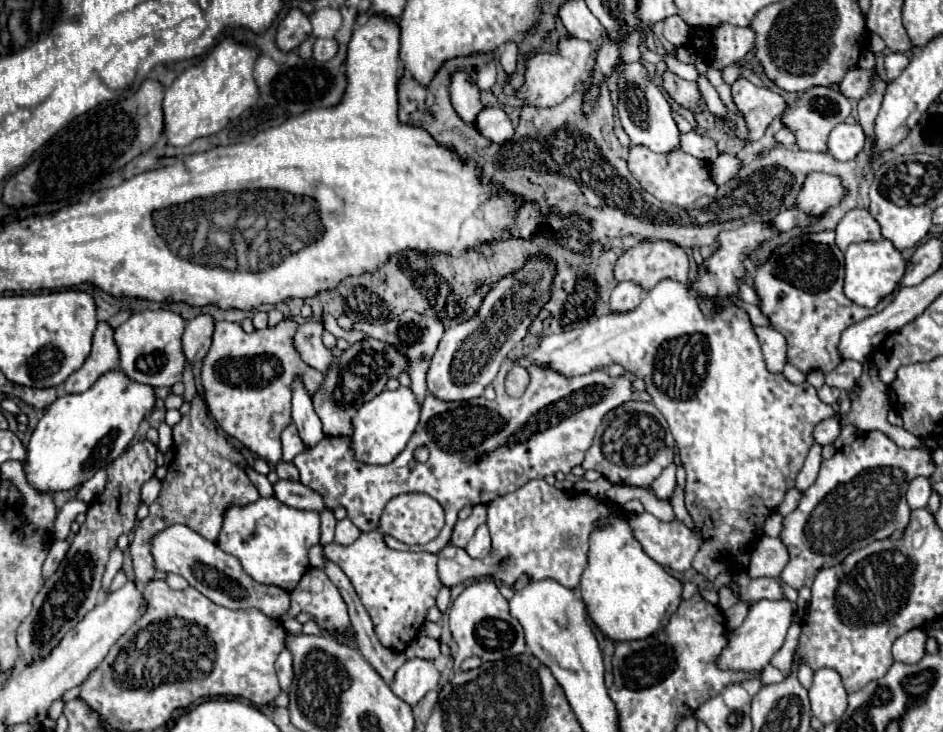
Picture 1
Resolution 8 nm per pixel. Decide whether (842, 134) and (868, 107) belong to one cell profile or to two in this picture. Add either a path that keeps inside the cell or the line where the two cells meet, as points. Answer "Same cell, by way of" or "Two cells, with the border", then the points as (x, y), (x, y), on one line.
Two cells, with the border (857, 121), (860, 123), (860, 126), (862, 126), (864, 132), (866, 133), (866, 145), (865, 150), (862, 152), (862, 154)

